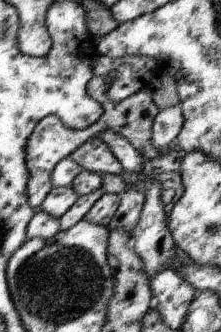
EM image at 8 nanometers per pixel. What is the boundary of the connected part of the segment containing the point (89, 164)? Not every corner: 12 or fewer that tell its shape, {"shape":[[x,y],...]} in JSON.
{"shape":[[90,138],[69,157],[90,172],[124,175],[110,146]]}

